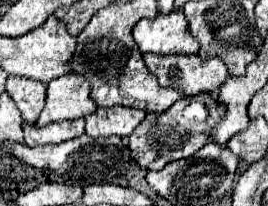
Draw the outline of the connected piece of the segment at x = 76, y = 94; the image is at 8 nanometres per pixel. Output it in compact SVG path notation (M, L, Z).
M63 75L47 83L47 105L37 119L37 125L49 125L65 119L91 115L97 105L89 99L89 83L81 75Z

